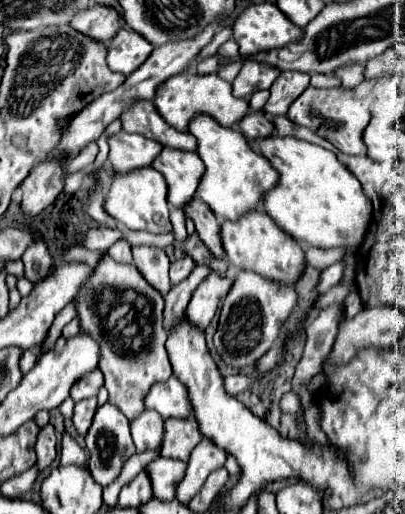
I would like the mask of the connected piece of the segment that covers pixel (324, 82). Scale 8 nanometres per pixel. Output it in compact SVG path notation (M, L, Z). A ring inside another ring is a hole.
M311 76L310 85L315 88L333 88L341 86L337 76Z

